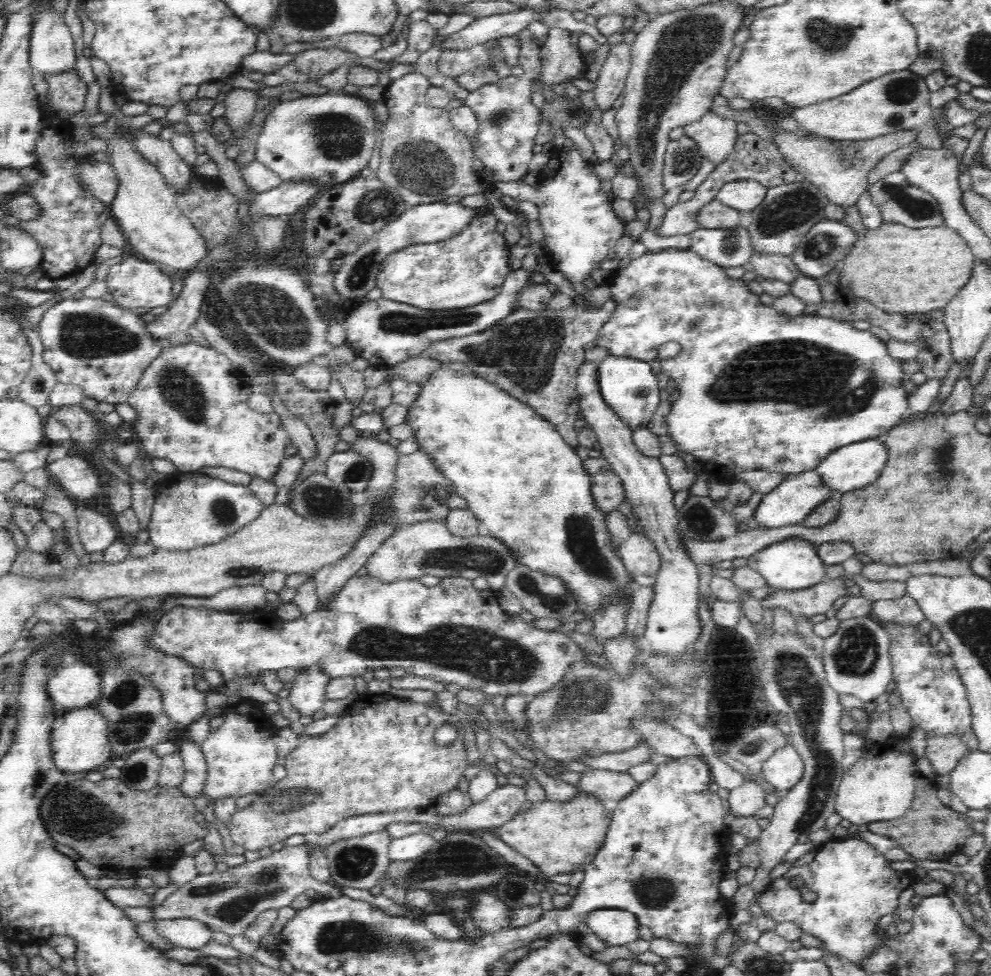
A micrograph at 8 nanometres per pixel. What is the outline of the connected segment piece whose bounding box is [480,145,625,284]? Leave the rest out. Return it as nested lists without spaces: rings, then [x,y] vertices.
[[[575,145],[571,150],[551,153],[534,184],[527,184],[523,180],[496,181],[490,171],[480,175],[485,183],[500,189],[504,196],[536,204],[550,263],[570,283],[582,284],[592,270],[600,268],[600,262],[607,259],[608,250],[614,248],[624,236],[625,222],[614,213],[612,200],[602,191],[592,162],[584,160]]]

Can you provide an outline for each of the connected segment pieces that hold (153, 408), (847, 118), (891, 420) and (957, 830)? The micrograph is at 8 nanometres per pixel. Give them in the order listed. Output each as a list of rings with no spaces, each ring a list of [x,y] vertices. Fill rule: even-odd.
[[[194,341],[170,345],[162,349],[161,355],[146,368],[127,398],[128,404],[138,412],[138,417],[126,425],[132,429],[150,459],[169,460],[182,473],[222,467],[274,483],[280,464],[286,458],[284,450],[290,438],[277,414],[257,413],[248,406],[251,393],[249,378],[234,368],[226,355],[214,347],[202,346]]]
[[[900,70],[872,79],[858,88],[830,100],[796,108],[791,116],[802,130],[831,140],[864,142],[886,133],[916,130],[928,145],[941,146],[933,124],[934,110],[929,105],[930,91],[926,78],[910,71]]]
[[[669,248],[660,252],[647,252],[640,258],[632,260],[626,268],[620,268],[614,273],[610,278],[609,287],[611,298],[616,302],[616,310],[601,326],[593,341],[594,346],[606,348],[612,356],[624,356],[642,362],[658,360],[658,364],[661,364],[661,372],[666,374],[669,379],[672,378],[680,390],[679,397],[671,404],[671,411],[666,419],[667,434],[678,445],[678,453],[692,456],[698,460],[702,465],[701,470],[720,482],[725,482],[729,473],[749,472],[750,470],[778,472],[785,476],[815,470],[818,468],[818,464],[826,456],[834,453],[836,449],[854,444],[854,442],[881,438],[904,419],[904,413],[908,408],[908,393],[902,385],[904,368],[900,359],[892,358],[888,354],[886,341],[882,341],[870,333],[868,329],[863,331],[855,329],[851,322],[822,317],[816,313],[803,313],[796,318],[782,316],[777,310],[774,310],[774,307],[764,305],[759,296],[752,293],[748,289],[747,283],[742,279],[730,278],[725,269],[702,259],[691,248],[682,250]],[[671,340],[680,344],[679,354],[673,358],[660,358],[658,348]]]
[[[918,776],[915,781],[915,796],[910,808],[900,818],[893,821],[871,822],[868,828],[880,836],[887,836],[914,860],[944,863],[953,854],[961,852],[966,840],[974,836],[973,823],[964,812],[954,807],[948,808],[937,795],[934,780]]]

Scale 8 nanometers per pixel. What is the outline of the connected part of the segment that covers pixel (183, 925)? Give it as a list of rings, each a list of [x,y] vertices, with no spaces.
[[[191,918],[156,921],[156,932],[174,947],[199,950],[213,940],[209,926]]]

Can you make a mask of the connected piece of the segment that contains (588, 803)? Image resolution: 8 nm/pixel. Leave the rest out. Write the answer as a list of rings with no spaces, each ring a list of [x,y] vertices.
[[[579,792],[568,802],[546,799],[532,804],[527,811],[518,813],[506,824],[497,827],[494,834],[538,866],[541,876],[556,876],[585,870],[604,844],[611,820],[610,807],[594,795]]]

